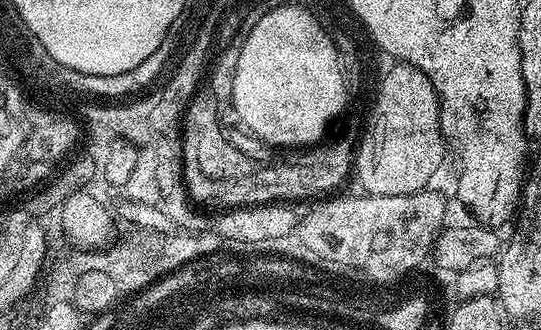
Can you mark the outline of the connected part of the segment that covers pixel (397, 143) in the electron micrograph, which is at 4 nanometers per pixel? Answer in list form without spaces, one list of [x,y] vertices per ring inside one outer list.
[[[417,68],[394,69],[385,81],[383,104],[378,106],[365,142],[355,149],[355,181],[371,197],[411,195],[424,190],[447,158],[447,146],[441,136],[441,104],[437,92]]]

